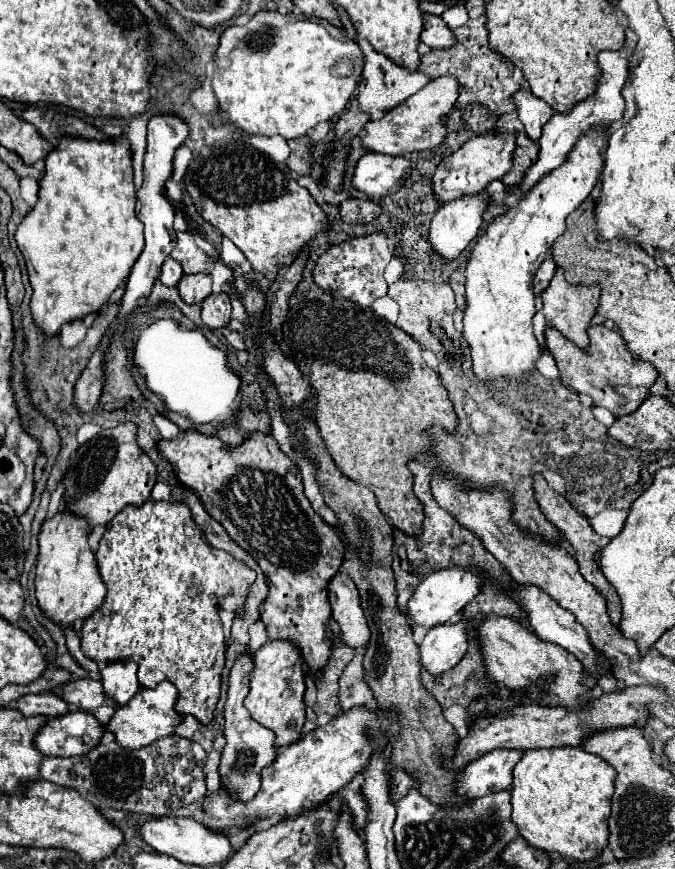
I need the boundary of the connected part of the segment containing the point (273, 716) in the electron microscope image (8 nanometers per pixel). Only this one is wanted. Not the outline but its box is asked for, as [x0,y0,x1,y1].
[246,639,306,745]

